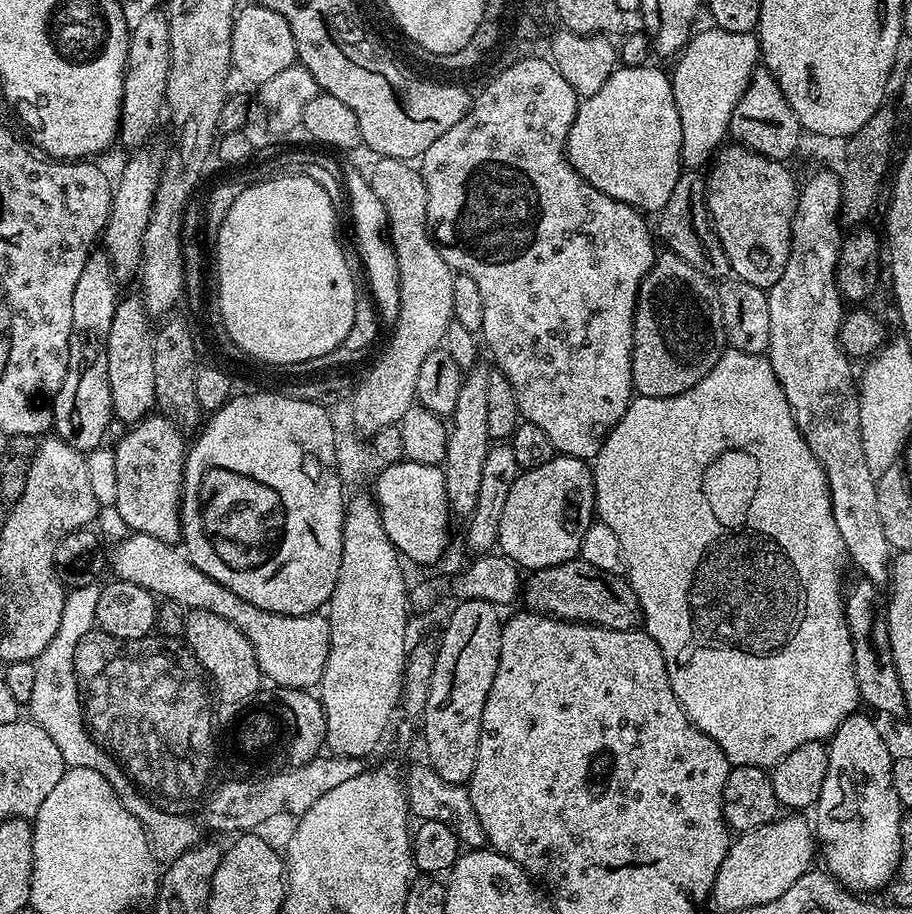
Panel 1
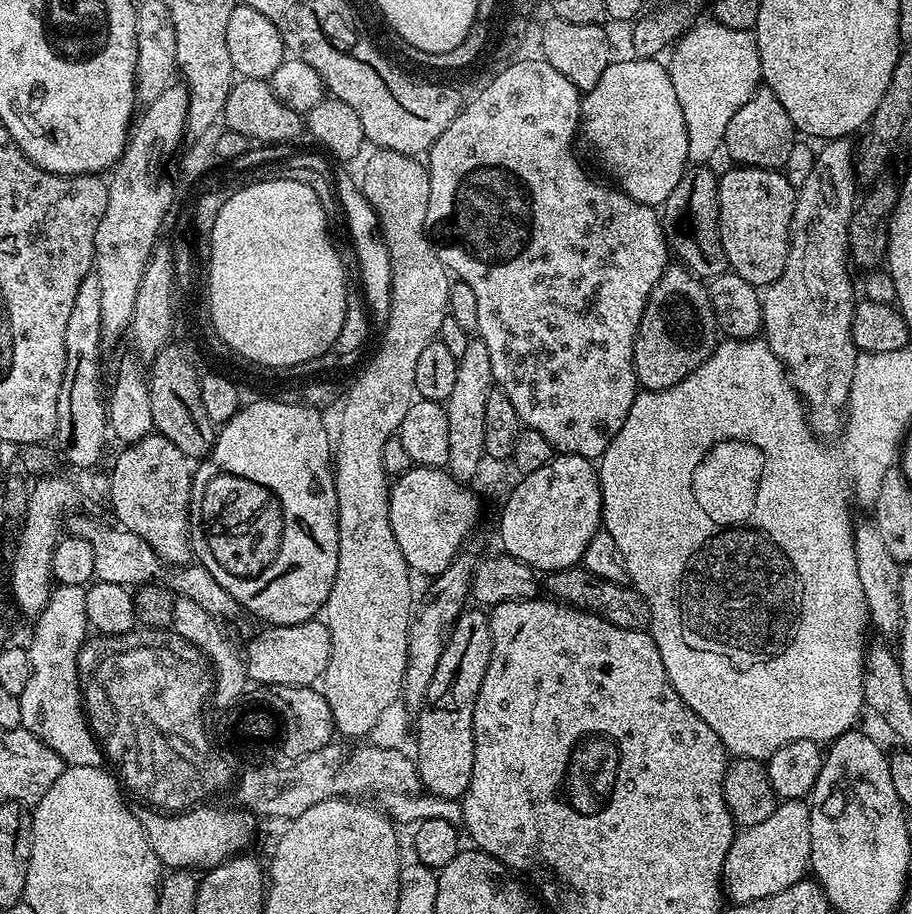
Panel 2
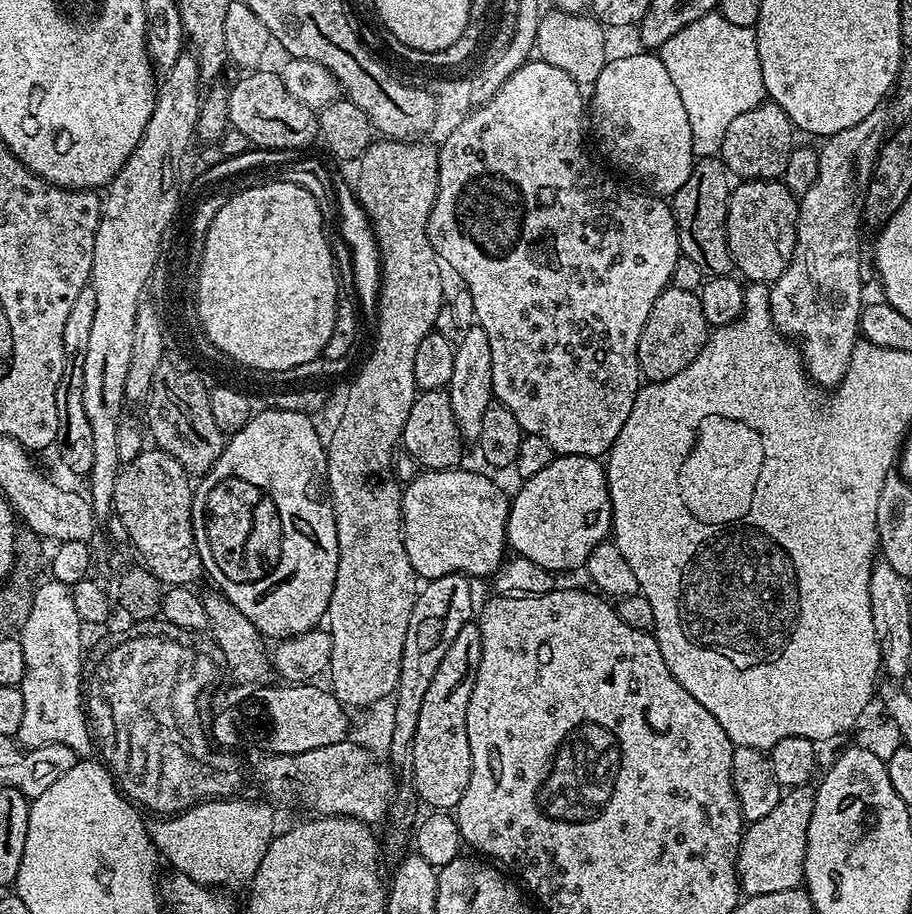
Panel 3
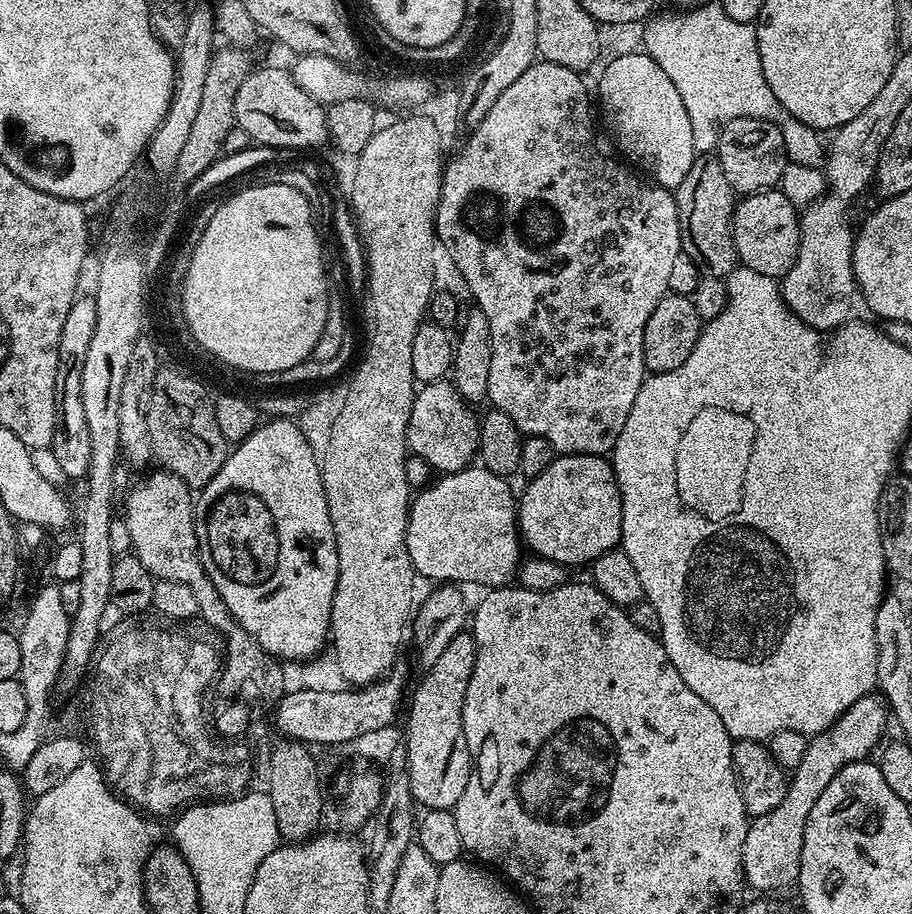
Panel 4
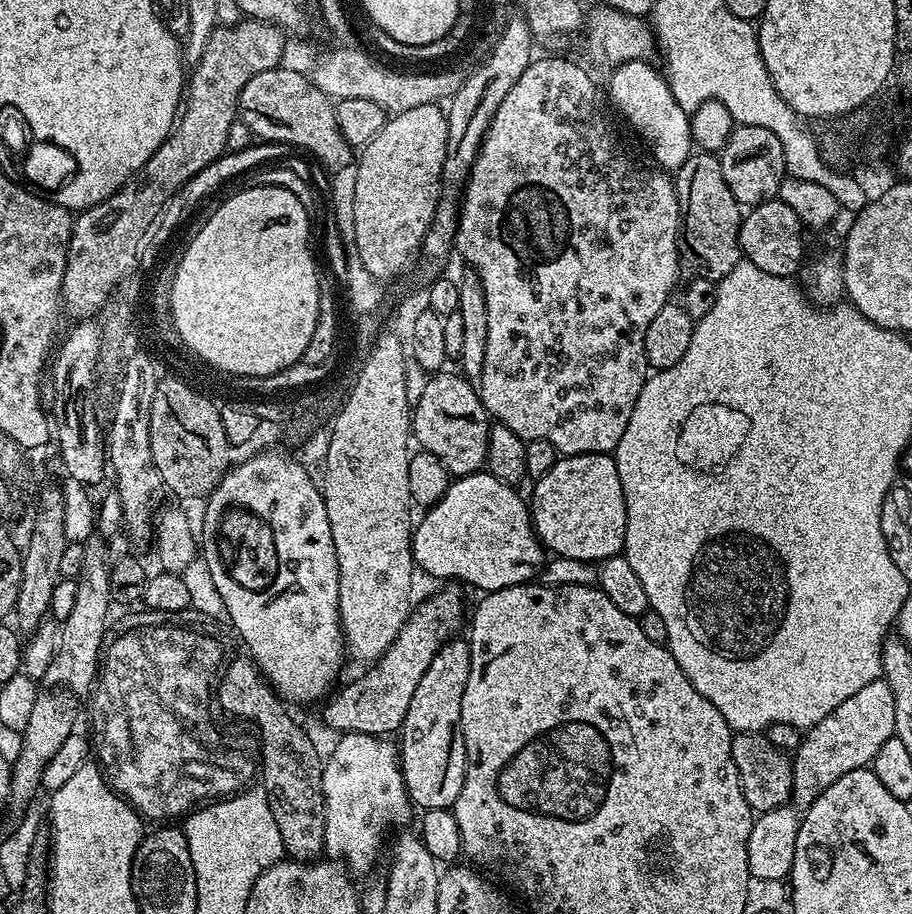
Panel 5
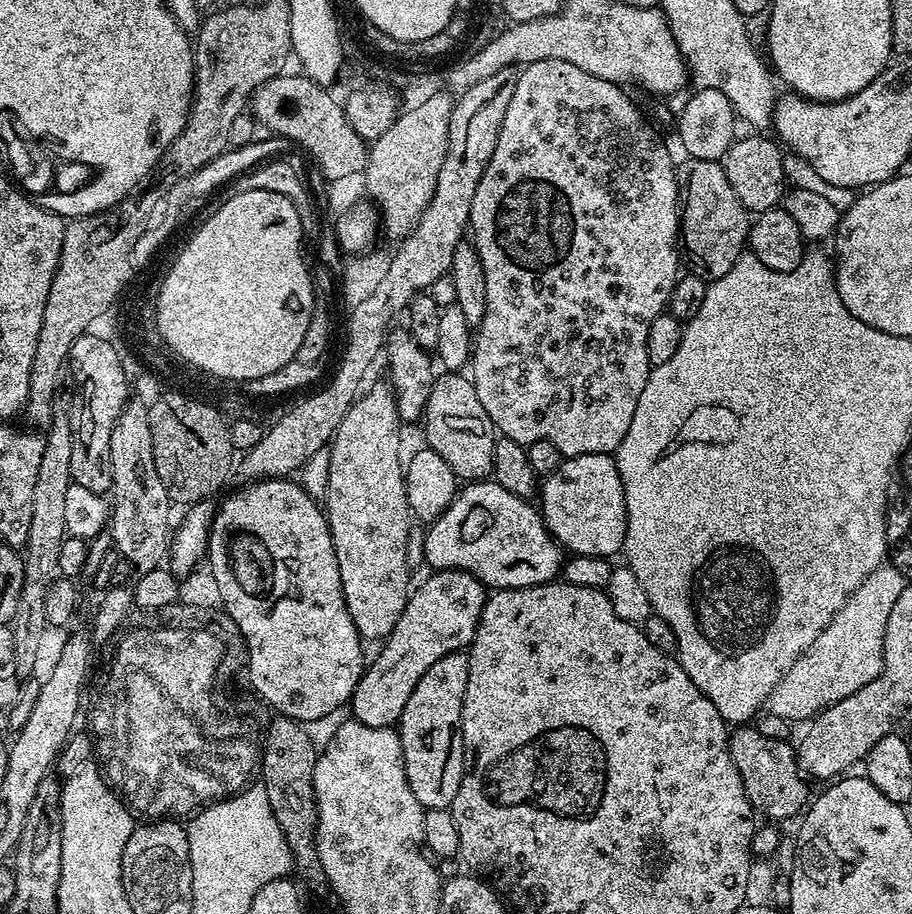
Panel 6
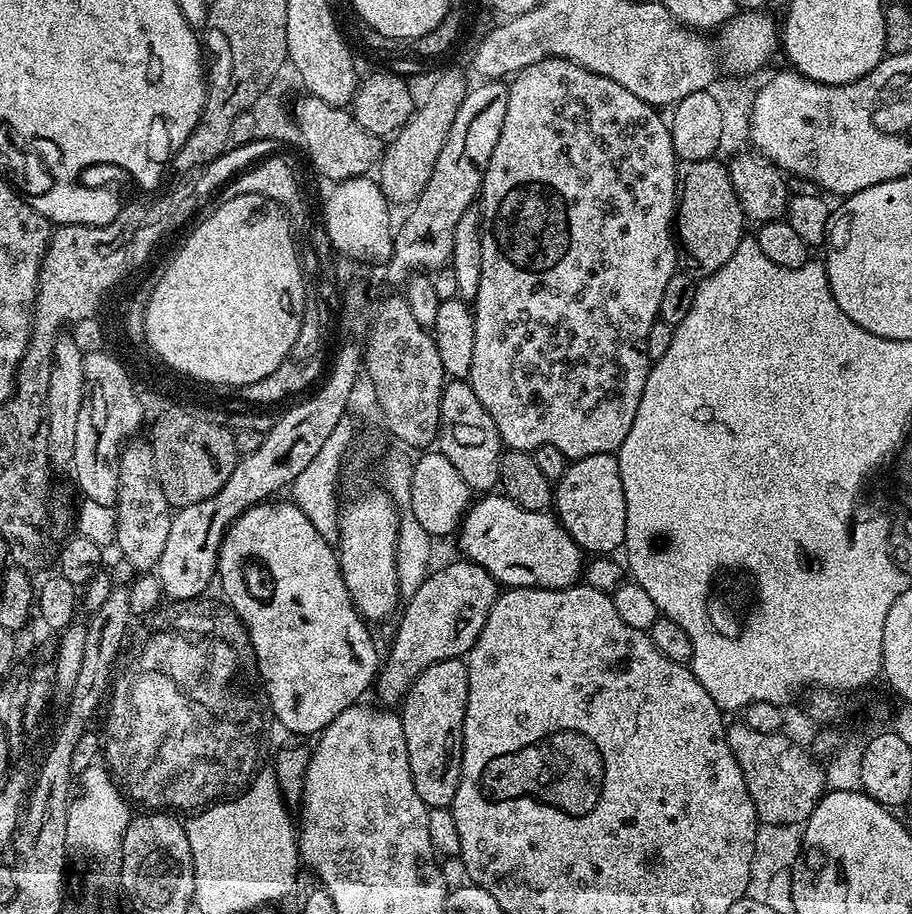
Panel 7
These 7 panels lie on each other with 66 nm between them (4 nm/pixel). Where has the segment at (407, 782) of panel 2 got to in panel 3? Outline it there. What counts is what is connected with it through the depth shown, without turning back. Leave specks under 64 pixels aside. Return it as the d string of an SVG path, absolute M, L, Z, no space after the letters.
M349 738L334 742L330 746L318 746L318 750L299 752L296 756L268 754L260 768L260 776L264 779L264 792L269 796L265 797L269 801L297 800L302 807L312 811L309 813L322 816L350 816L353 820L362 820L369 826L376 826L379 820L381 823L387 817L388 805L392 803L394 791L391 767L362 746L356 746Z

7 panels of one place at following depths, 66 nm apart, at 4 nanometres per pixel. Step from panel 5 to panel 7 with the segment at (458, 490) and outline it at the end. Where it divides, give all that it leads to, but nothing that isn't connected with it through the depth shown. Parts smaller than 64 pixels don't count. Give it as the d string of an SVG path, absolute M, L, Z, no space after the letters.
M484 494L464 513L458 529L461 557L473 560L496 579L497 585L510 588L570 588L581 579L585 553L551 511L531 512L518 506L509 496Z

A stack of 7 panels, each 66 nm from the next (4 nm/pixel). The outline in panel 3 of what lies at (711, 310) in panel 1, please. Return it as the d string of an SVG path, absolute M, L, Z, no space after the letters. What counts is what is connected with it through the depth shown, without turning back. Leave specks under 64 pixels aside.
M669 286L654 302L650 310L650 318L646 318L646 326L642 326L642 338L638 338L638 366L640 375L645 381L657 384L666 378L674 378L706 346L710 335L710 325L706 322L706 314L702 314L702 302L695 291L688 288Z

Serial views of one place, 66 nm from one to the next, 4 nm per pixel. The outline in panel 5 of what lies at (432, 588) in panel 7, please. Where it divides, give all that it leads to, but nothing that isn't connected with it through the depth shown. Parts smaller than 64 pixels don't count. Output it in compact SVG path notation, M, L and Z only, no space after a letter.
M444 586L441 592L428 596L413 607L409 618L402 626L398 638L390 642L390 646L380 655L357 680L352 680L332 701L322 708L323 723L328 723L336 734L357 732L381 738L389 734L399 733L406 718L406 710L410 710L410 698L414 698L414 690L418 690L418 682L422 682L422 674L434 662L438 650L457 635L460 623L465 623L464 596L456 586Z

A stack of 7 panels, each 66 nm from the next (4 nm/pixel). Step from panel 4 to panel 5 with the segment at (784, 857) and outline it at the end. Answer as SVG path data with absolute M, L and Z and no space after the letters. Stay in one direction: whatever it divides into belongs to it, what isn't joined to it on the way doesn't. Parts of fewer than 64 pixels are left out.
M883 680L870 682L870 686L862 686L858 694L846 698L838 710L830 710L822 722L807 729L800 737L800 744L791 757L792 761L792 799L789 803L778 806L769 812L759 813L752 821L750 830L750 842L748 843L748 870L753 881L756 880L784 880L792 875L794 866L794 846L798 842L798 830L800 829L800 817L808 807L842 774L850 774L850 770L869 767L882 747L891 736L896 735L894 730L894 694L890 694L890 686Z

